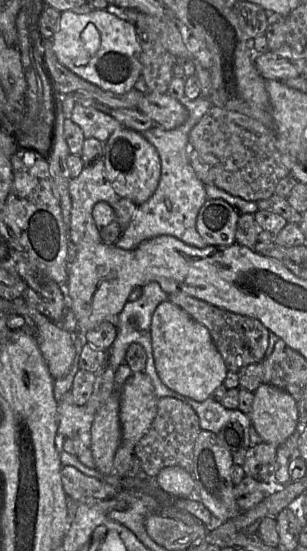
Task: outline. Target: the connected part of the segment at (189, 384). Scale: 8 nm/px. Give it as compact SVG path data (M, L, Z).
M169 299L160 303L153 314L151 340L158 376L169 389L202 402L224 383L228 369L209 330Z

